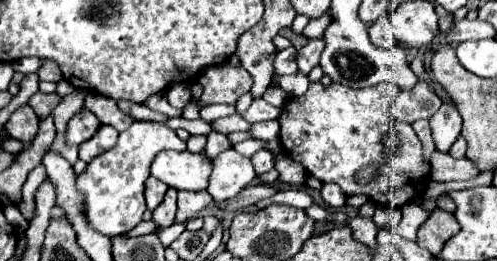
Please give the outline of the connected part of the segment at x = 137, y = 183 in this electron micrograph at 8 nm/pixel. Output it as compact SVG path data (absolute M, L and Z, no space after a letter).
M133 123L127 131L119 133L119 141L113 149L95 157L83 175L77 177L77 187L87 197L85 217L93 229L115 237L133 229L145 213L145 181L151 175L149 167L157 153L161 151L185 151L185 141L177 137L173 129L159 123Z

